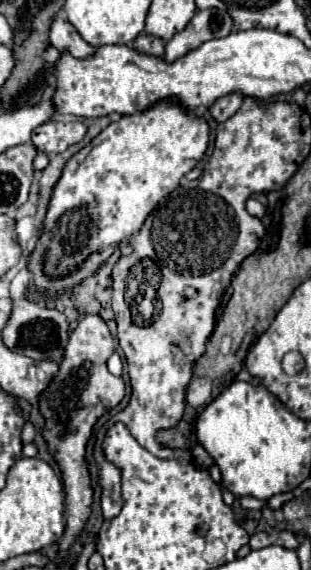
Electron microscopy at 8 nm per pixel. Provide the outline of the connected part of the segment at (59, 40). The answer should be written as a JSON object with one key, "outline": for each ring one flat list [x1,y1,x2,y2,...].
{"outline":[[59,16,51,24,49,40,51,40,51,46,55,46,59,52,63,52,63,48,67,48,67,52,71,52,71,56,91,56,91,52,95,52,95,48,89,46,77,34,77,30,71,24,63,22]]}

